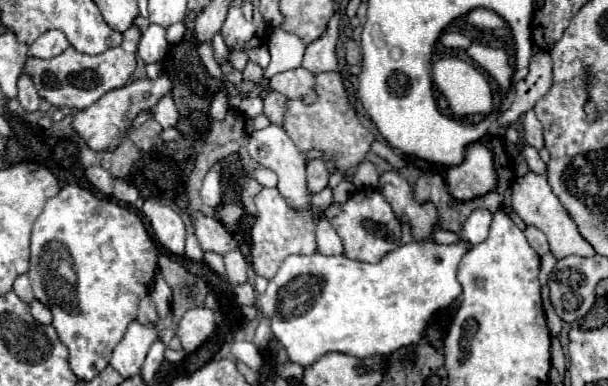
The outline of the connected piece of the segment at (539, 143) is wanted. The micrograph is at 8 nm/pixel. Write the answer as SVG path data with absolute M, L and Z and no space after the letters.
M529 110L523 118L521 118L521 124L523 124L523 128L525 128L525 140L531 144L531 146L535 146L535 148L543 148L543 126L541 126L541 122L537 120L537 116L535 116L535 112L533 110Z

